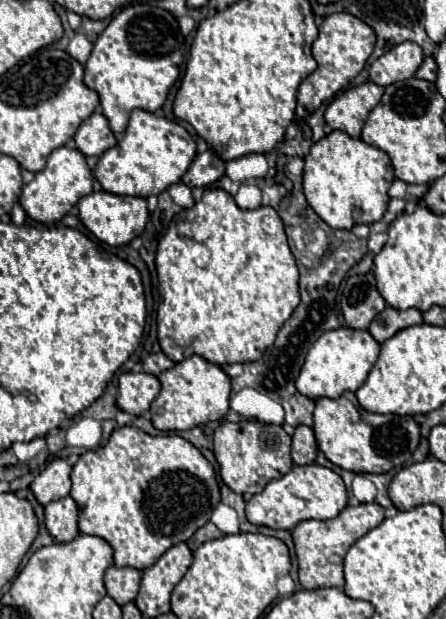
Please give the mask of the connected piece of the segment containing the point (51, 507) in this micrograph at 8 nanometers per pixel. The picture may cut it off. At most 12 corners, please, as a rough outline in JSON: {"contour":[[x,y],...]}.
{"contour":[[70,496],[44,508],[54,542],[78,536],[78,508]]}

